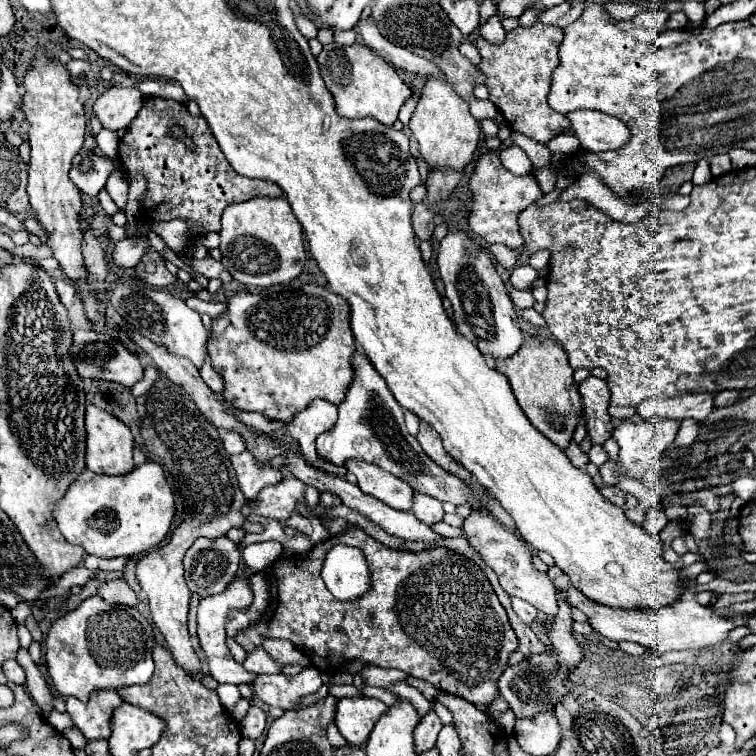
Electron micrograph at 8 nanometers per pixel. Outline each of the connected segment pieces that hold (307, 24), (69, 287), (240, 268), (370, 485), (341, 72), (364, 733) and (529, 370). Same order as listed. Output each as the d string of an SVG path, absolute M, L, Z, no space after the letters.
M295 10L295 22L297 22L297 28L301 30L301 34L303 34L307 40L311 40L311 38L317 36L319 26L315 24L315 18L313 18L313 16L307 16L307 14Z
M59 280L59 282L55 282L55 288L57 288L57 294L59 294L61 302L63 302L65 306L71 306L71 302L73 302L73 298L75 298L75 286L73 286L71 282Z
M261 196L247 202L229 204L223 210L221 226L221 264L237 282L267 288L273 284L291 282L301 274L307 260L303 248L303 230L285 196Z
M347 460L345 468L355 474L357 486L361 488L361 492L367 492L369 496L379 498L383 504L391 508L405 510L405 512L411 510L413 488L409 484L403 484L399 478L363 460Z
M329 42L323 46L321 54L317 56L317 62L321 68L321 76L325 80L325 86L335 98L335 108L339 116L345 116L345 118L373 116L379 122L391 126L397 120L399 108L411 96L409 86L399 78L397 70L363 44L343 46L337 42Z
M367 696L339 698L335 724L349 744L359 746L369 740L369 734L375 722L385 712L387 712L387 706L377 698L367 698Z
M535 334L525 338L523 348L515 356L509 356L509 360L495 360L495 368L509 378L511 390L529 422L559 448L567 448L573 430L581 424L583 404L563 346L549 336Z

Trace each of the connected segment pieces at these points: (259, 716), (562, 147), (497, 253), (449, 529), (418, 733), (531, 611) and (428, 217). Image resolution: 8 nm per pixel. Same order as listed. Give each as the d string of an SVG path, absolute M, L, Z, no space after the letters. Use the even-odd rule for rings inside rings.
M251 706L241 722L241 732L245 738L257 740L263 734L263 730L265 730L265 712L257 706Z
M571 134L555 136L547 146L549 146L551 152L563 152L563 154L573 154L573 152L577 152L581 148L579 140L575 140L575 136L571 136Z
M503 244L491 246L491 252L493 252L495 260L497 260L503 268L513 268L515 262L517 262L517 250L511 250L511 248L503 246Z
M437 522L431 528L435 528L435 532L439 532L445 538L459 538L459 536L463 536L463 528L453 528L453 526L445 524L445 522Z
M435 710L427 712L423 716L423 720L419 722L417 730L415 730L415 744L417 744L417 754L429 750L435 746L435 740L437 740L437 734L441 732L443 724L439 720L439 716L435 714Z
M511 598L511 606L515 610L515 614L525 622L525 624L531 624L537 616L537 610L529 604L529 602L523 602L521 598Z
M417 204L413 210L413 230L419 240L431 240L431 234L435 230L435 212L423 204Z

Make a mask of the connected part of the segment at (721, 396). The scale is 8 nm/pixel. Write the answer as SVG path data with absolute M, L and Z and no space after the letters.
M719 392L715 398L715 406L723 408L723 406L733 406L741 400L741 392Z

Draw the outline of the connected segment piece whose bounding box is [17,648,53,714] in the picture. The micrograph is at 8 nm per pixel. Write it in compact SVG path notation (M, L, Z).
M21 648L17 652L17 662L23 666L25 674L27 674L27 690L31 694L31 698L37 702L37 706L41 708L43 714L47 714L49 710L53 710L53 704L51 704L51 692L45 684L45 678L39 670L39 666L31 660L29 652L25 648Z

